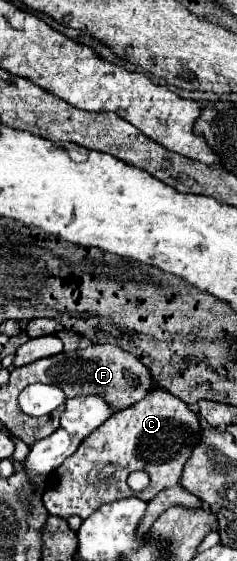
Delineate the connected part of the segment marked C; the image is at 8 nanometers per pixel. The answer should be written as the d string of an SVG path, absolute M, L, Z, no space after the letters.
M161 388L151 390L141 402L115 412L79 444L79 450L47 478L43 504L49 514L61 518L73 514L89 518L99 506L135 494L127 486L127 476L133 470L149 472L153 484L135 494L149 502L161 490L179 484L183 466L191 458L191 450L199 444L201 434L203 428L197 414L181 398Z

